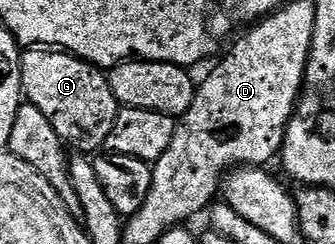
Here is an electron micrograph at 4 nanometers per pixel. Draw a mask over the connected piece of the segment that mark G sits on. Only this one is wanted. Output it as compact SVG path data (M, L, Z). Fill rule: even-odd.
M25 49L20 53L22 54L19 55L21 95L28 103L35 105L35 109L39 109L39 113L43 113L43 117L47 117L47 121L51 121L62 144L69 149L74 147L77 153L89 153L85 151L93 151L96 147L100 148L109 133L109 124L113 122L115 114L113 95L110 93L106 76L92 63L86 63L84 59L70 55L68 51Z

